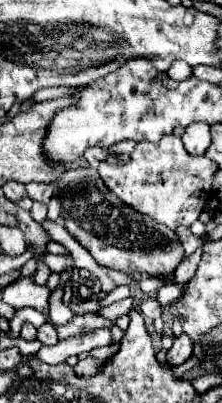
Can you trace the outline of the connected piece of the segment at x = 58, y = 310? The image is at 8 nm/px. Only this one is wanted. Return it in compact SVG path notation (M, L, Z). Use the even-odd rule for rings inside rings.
M58 287L50 297L50 321L54 325L66 325L72 317L74 313L62 303L62 289Z

